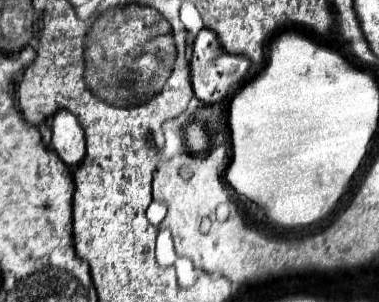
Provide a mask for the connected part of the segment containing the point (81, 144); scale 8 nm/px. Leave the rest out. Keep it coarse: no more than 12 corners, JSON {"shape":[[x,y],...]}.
{"shape":[[57,112],[53,140],[59,158],[73,166],[85,156],[75,116]]}

